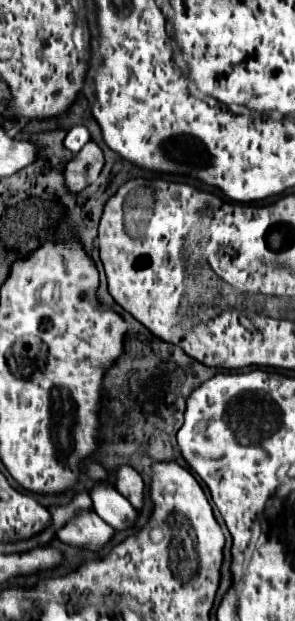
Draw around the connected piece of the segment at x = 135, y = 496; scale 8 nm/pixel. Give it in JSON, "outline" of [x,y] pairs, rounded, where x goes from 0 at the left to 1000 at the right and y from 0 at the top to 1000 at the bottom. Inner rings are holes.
{"outline":[[[400,750],[393,760],[393,789],[434,802],[447,808],[447,815],[461,821],[481,818],[481,808],[488,808],[488,776],[475,770],[475,763],[461,757],[447,757],[447,750]]]}

